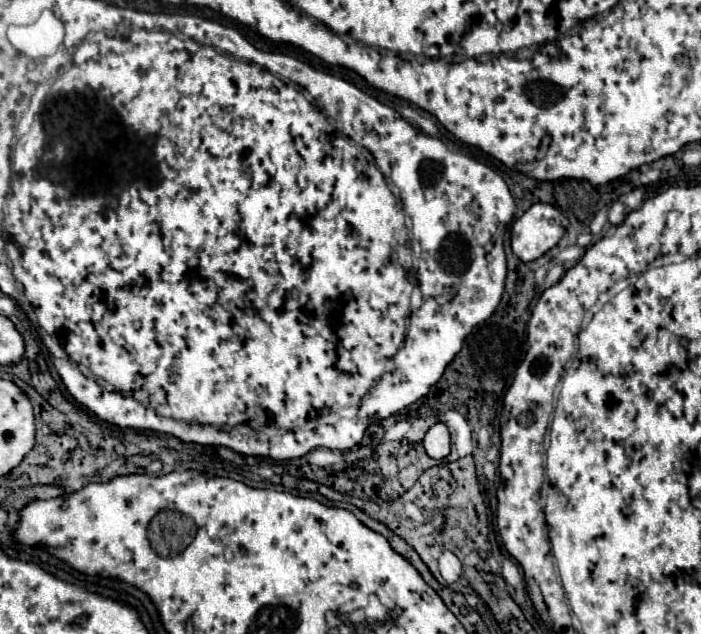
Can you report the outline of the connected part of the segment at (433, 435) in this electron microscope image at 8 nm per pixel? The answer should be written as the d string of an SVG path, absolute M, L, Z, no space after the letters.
M441 422L433 424L433 426L427 430L427 434L425 434L423 446L425 446L425 450L427 450L427 454L429 454L431 458L435 458L435 460L447 458L447 456L449 456L449 450L451 450L447 426L441 424Z

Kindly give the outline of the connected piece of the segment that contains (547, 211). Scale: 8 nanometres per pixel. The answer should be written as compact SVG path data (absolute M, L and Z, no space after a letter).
M533 204L521 218L511 226L511 248L513 254L531 262L543 256L547 250L557 246L565 234L565 218L551 204Z

